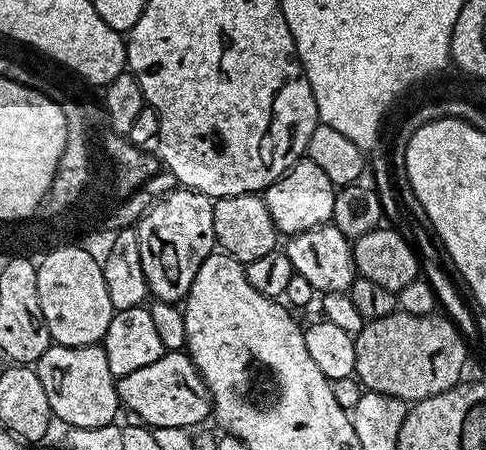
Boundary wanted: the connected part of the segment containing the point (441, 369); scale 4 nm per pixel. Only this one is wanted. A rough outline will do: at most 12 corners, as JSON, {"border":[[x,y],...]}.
{"border":[[438,313],[354,335],[354,377],[408,404],[459,385],[469,347]]}

